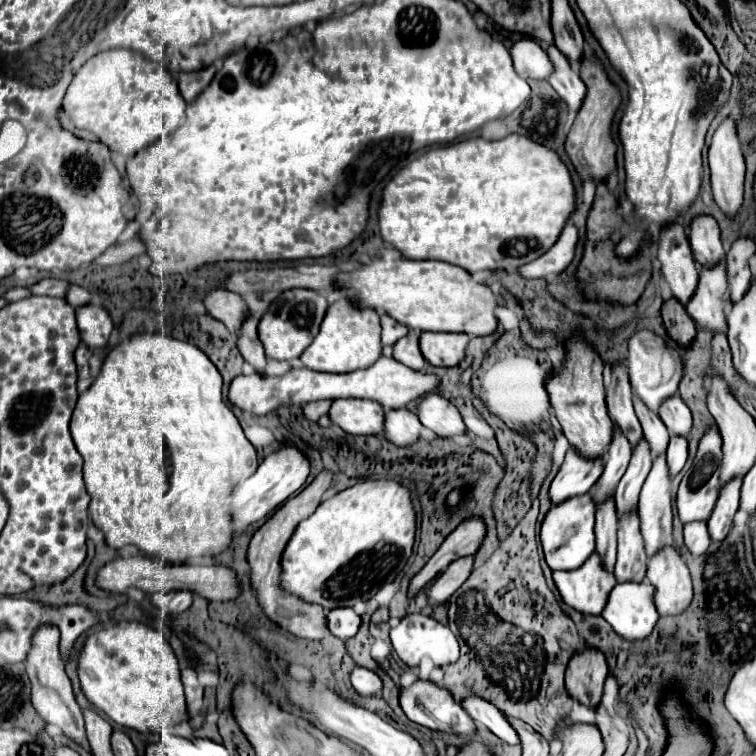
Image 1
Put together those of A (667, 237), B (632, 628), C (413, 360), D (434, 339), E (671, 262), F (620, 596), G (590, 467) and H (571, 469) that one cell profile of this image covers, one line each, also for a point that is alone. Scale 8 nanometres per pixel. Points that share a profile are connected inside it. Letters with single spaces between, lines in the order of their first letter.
A E
B F
C
D
G H

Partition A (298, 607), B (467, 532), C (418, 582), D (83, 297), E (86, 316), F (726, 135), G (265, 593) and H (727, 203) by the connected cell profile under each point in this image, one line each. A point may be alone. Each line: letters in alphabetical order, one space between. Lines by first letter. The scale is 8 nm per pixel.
A G
B C
D
E
F H

